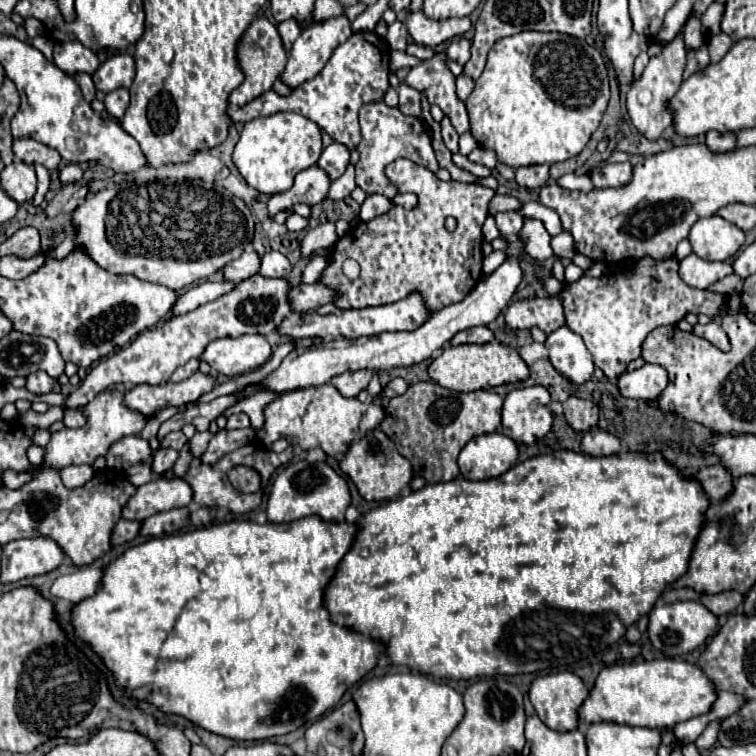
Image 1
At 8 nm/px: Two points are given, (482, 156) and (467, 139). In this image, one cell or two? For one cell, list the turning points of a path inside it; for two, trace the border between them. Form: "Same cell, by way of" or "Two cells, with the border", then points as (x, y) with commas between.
Two cells, with the border (467, 157), (473, 150), (479, 147)

